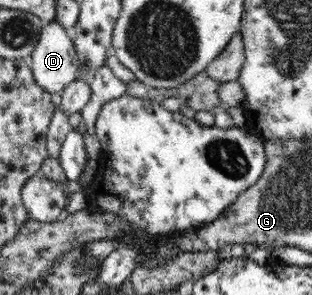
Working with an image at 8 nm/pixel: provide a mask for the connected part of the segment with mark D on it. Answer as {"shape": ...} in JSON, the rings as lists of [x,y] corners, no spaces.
{"shape":[[[59,22],[44,23],[37,45],[28,60],[33,82],[42,90],[60,94],[77,79],[80,63],[73,40]]]}

